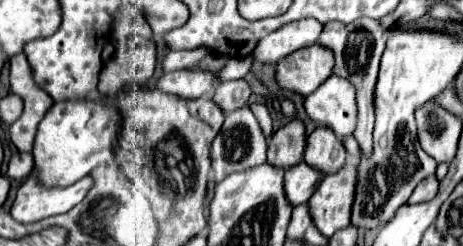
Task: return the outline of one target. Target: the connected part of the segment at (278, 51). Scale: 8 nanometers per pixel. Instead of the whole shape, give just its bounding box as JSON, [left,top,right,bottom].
[253,18,323,64]

